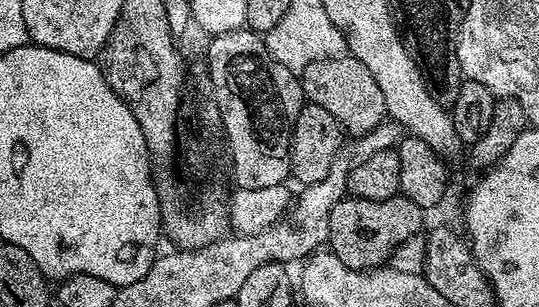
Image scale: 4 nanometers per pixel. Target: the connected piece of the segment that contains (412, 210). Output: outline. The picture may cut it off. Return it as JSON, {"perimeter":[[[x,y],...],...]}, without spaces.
{"perimeter":[[[348,195],[337,203],[334,211],[330,211],[326,245],[331,253],[342,259],[342,263],[346,263],[346,267],[368,271],[383,266],[399,245],[417,236],[425,228],[424,217],[425,210],[403,195],[390,199],[362,199]]]}

